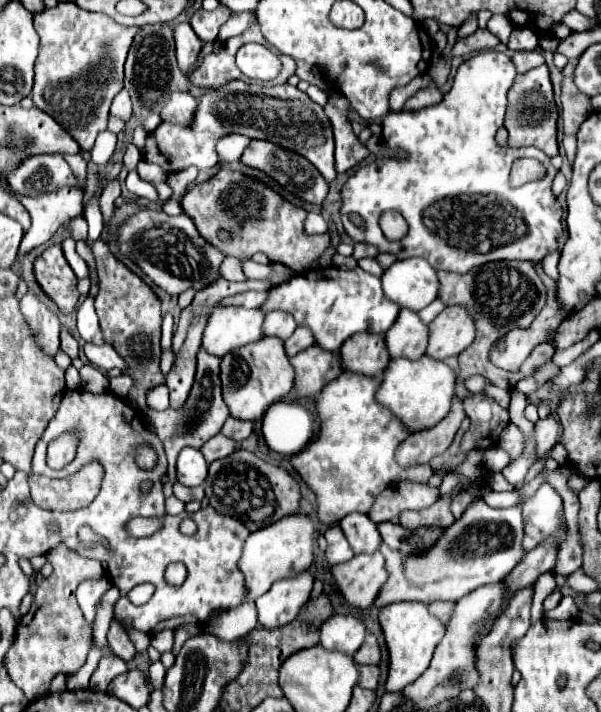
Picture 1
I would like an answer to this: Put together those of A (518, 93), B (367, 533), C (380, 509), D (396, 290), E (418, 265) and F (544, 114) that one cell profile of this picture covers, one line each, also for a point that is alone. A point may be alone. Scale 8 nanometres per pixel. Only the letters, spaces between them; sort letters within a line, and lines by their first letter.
A F
B
C
D E

